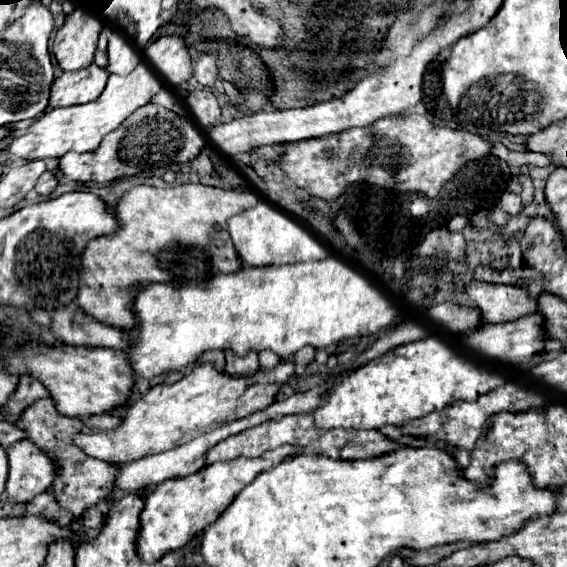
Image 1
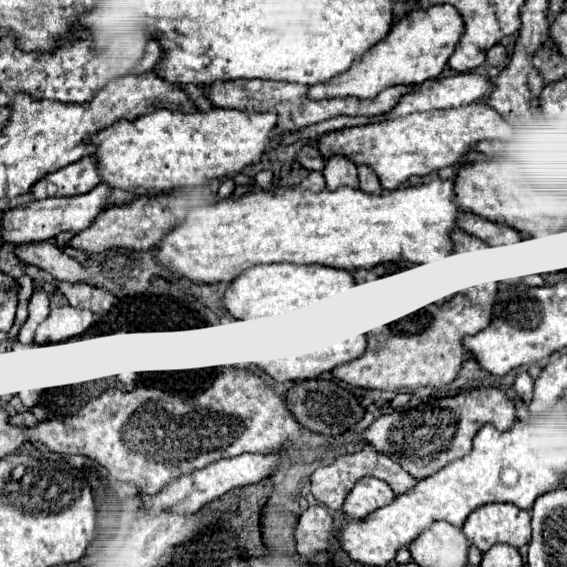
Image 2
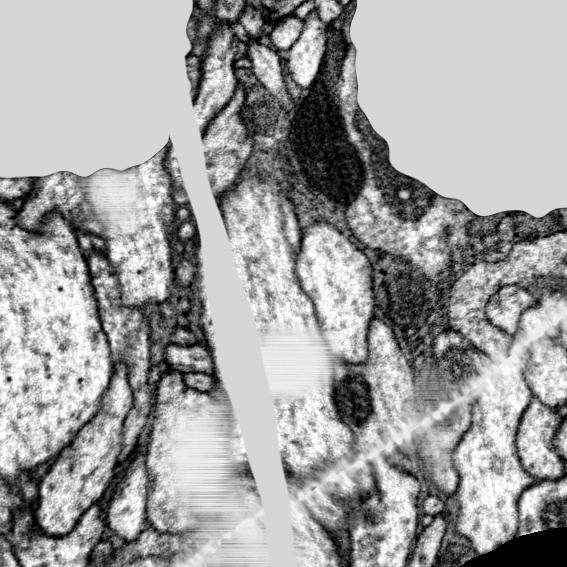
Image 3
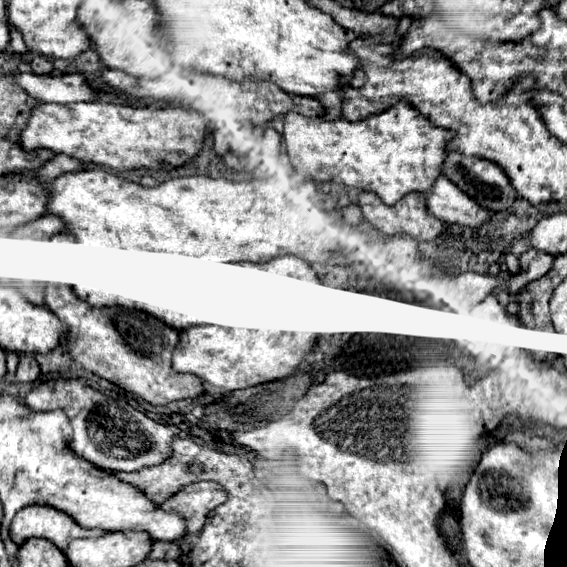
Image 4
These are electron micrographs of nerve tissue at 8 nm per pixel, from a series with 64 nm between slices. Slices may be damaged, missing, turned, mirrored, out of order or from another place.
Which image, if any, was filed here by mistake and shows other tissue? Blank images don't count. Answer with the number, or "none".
none

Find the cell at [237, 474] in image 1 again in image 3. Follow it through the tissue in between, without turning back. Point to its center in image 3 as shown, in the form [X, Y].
[82, 475]

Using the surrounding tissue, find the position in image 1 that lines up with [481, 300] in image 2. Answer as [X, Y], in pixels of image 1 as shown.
[89, 277]

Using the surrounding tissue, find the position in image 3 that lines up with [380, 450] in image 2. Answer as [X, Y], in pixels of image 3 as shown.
[462, 331]

